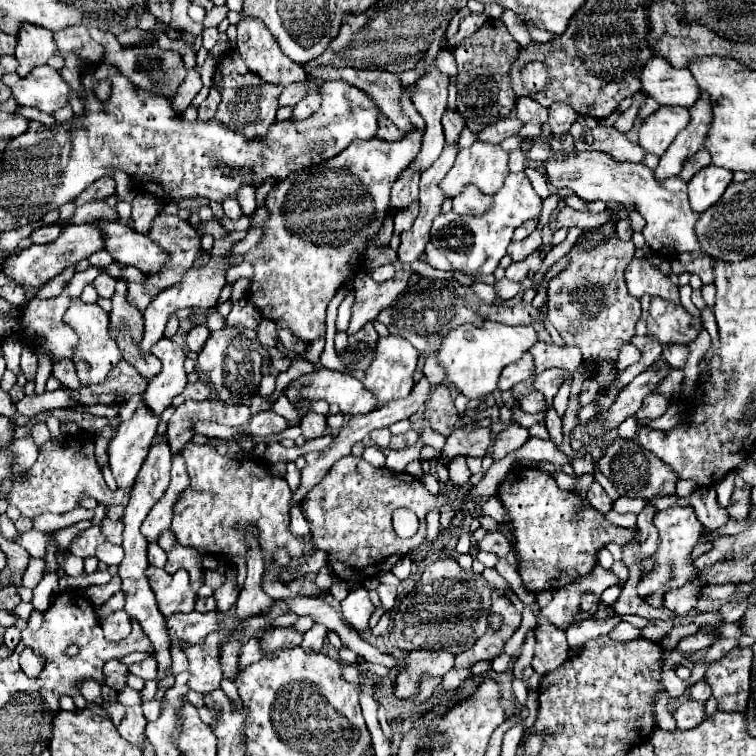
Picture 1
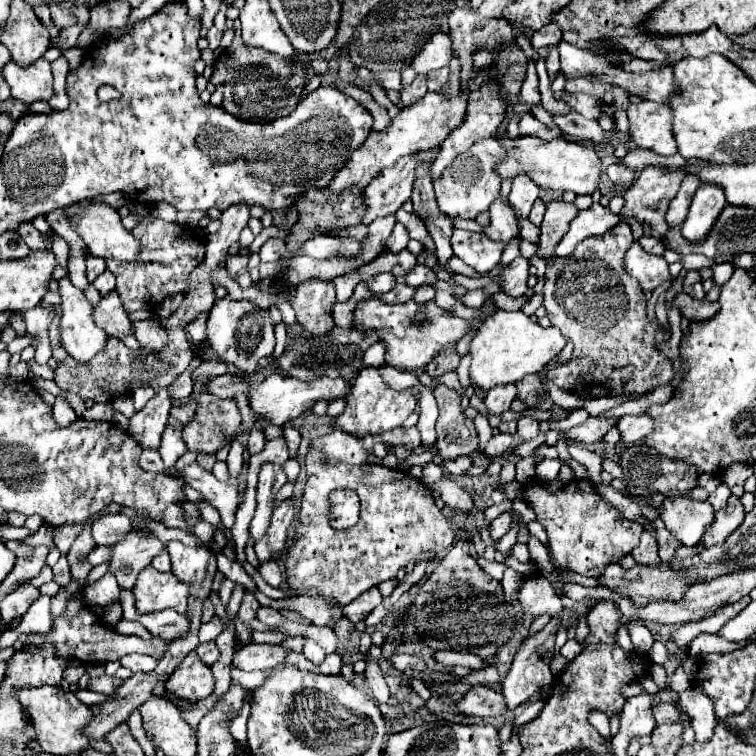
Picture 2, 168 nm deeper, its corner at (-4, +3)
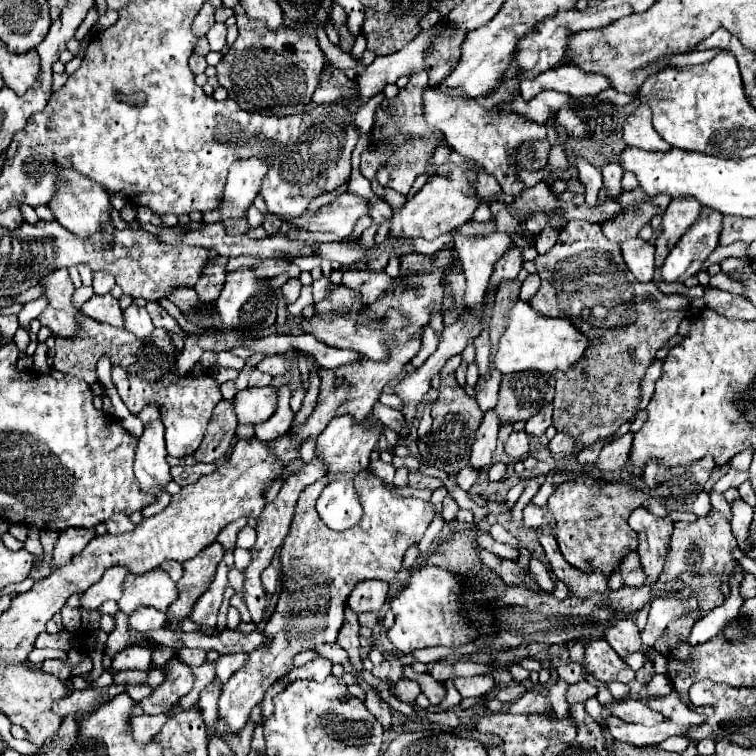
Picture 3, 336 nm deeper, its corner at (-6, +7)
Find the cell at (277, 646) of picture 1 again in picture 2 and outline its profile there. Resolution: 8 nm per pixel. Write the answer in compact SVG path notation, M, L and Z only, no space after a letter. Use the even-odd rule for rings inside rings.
M250 643L242 647L236 655L232 665L244 671L256 669L274 669L276 665L284 663L290 649L286 645L270 645L270 643Z

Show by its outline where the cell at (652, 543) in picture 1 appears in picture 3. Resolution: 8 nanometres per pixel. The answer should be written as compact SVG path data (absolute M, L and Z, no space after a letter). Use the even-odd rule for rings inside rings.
M632 553L628 555L628 559L624 559L624 563L620 565L620 573L624 587L640 587L644 583L644 569L640 565L638 553Z

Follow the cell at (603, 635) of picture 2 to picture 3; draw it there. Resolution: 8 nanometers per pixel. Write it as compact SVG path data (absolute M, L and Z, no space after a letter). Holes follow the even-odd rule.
M618 617L608 623L606 627L606 637L604 637L612 649L620 655L620 659L626 659L630 653L640 651L642 641L640 641L640 629L630 617Z

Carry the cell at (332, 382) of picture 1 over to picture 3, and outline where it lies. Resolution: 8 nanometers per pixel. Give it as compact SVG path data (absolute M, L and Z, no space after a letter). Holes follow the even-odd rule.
M248 387L238 391L234 399L234 413L242 425L264 423L276 411L274 387Z

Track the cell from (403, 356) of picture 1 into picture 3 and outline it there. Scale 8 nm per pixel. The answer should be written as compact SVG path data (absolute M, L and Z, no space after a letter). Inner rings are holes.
M340 415L330 421L330 425L320 433L316 441L316 457L326 463L326 471L330 477L330 483L324 487L322 495L316 501L316 511L320 519L334 531L344 531L348 527L354 527L360 521L360 501L356 501L356 491L354 491L354 475L368 469L370 463L370 453L380 437L378 427L370 427L372 415L362 423L354 425L350 415Z

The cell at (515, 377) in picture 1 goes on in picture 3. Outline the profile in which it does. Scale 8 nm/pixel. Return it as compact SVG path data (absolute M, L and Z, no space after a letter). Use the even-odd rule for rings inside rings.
M486 411L484 421L476 431L476 441L472 445L470 455L470 467L482 471L492 463L492 455L496 449L496 437L498 437L498 423L496 423L496 411Z

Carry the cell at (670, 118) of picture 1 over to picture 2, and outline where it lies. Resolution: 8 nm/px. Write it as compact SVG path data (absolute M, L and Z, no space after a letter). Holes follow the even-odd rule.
M638 101L628 105L630 137L638 147L650 149L658 155L674 155L676 139L672 133L674 111L664 103Z

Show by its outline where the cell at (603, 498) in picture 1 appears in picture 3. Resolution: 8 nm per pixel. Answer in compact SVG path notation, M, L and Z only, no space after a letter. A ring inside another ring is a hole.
M636 509L628 519L628 525L638 533L638 555L646 573L646 585L654 585L662 573L672 523L672 517L656 517L646 509Z

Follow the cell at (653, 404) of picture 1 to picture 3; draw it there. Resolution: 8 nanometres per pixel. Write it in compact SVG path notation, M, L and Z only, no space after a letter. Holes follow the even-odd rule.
M632 433L622 435L620 439L612 441L610 447L602 447L600 457L596 461L596 467L600 471L622 471L626 467L628 455L630 455L630 445L632 445Z

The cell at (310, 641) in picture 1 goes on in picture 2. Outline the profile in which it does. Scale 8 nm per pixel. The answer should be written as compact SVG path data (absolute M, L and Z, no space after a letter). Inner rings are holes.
M304 637L304 649L302 649L302 653L304 653L306 659L310 659L314 665L320 665L320 663L324 661L324 657L326 657L324 649L322 649L314 639L310 639L310 637Z

